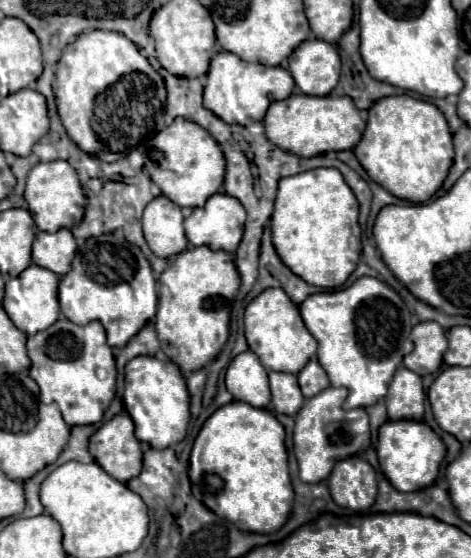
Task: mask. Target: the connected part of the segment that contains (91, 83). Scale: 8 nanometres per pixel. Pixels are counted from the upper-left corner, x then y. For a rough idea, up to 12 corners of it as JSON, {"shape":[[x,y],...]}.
{"shape":[[91,30],[53,90],[87,154],[163,128],[163,78],[119,32]]}

